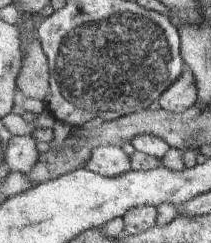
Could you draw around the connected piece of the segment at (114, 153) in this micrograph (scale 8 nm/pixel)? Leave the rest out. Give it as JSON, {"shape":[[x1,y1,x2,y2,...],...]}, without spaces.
{"shape":[[117,145,93,149,86,167,107,177,123,175,132,169,132,158]]}

